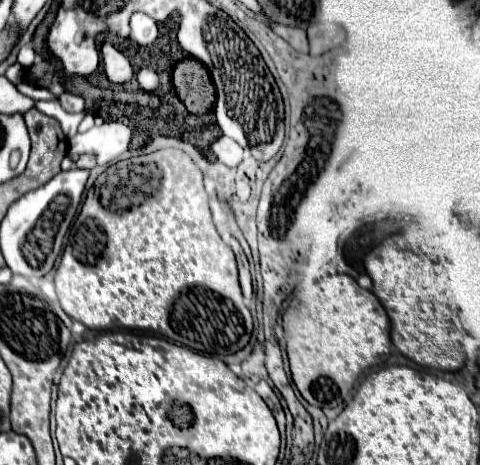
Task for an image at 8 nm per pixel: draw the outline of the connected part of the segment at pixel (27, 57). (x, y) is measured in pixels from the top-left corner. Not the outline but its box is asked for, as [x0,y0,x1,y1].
[17,43,35,67]

